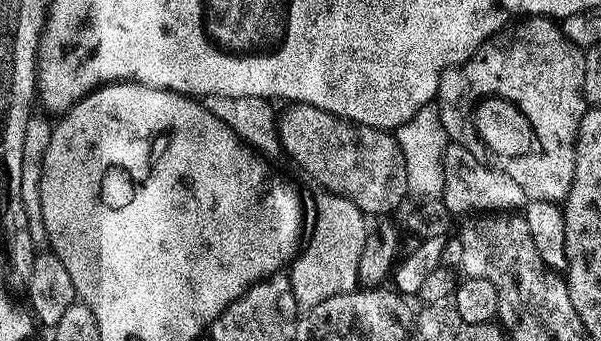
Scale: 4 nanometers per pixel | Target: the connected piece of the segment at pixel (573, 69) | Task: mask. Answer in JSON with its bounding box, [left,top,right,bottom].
[437,16,585,202]

